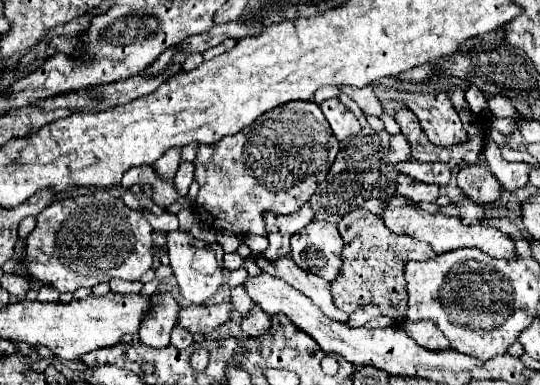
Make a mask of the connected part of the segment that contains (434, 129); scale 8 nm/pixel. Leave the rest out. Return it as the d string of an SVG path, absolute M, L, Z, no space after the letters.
M373 87L373 93L377 95L379 101L397 101L409 107L411 111L415 111L423 131L427 133L433 145L451 147L465 141L465 129L447 95L409 93L409 91L389 89L389 87Z

